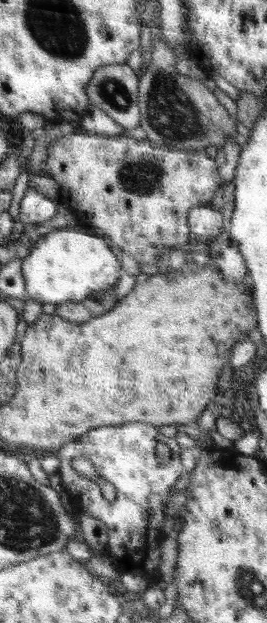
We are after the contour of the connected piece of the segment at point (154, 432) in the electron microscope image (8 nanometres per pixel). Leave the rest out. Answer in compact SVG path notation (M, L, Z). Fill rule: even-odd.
M133 422L120 426L101 426L88 431L77 440L66 444L54 452L59 459L58 474L63 482L64 493L73 502L78 511L85 511L91 517L101 520L107 526L107 556L115 564L121 575L141 575L149 584L157 584L160 579L159 564L163 533L155 533L163 529L165 509L169 505L169 489L183 475L181 465L181 449L175 438L165 437L160 428L150 423ZM157 445L167 445L171 458L167 463L160 463L155 456ZM87 456L91 459L95 472L101 479L111 482L115 488L116 498L109 502L101 495L99 483L81 477L75 469L71 469L71 459Z

